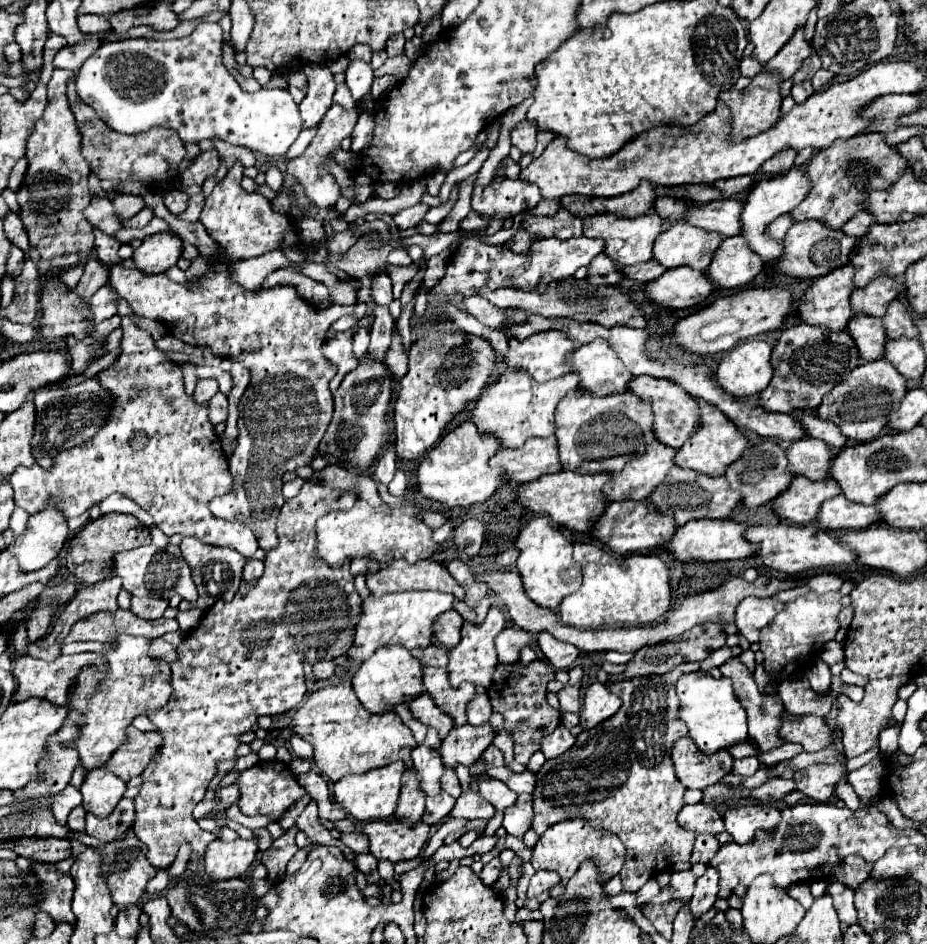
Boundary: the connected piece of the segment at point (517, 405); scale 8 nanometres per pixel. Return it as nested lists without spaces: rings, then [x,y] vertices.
[[[508,369],[496,383],[488,385],[482,397],[468,411],[468,419],[478,425],[480,433],[492,433],[500,441],[502,447],[522,447],[526,439],[532,437],[550,437],[556,431],[554,413],[558,401],[578,387],[578,375],[568,373],[560,379],[538,383],[528,371]]]

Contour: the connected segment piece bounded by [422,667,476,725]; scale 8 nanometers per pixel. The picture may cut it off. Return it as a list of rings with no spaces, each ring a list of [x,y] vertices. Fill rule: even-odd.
[[[424,667],[424,687],[432,695],[434,703],[452,719],[456,725],[466,723],[466,703],[474,697],[476,687],[472,683],[462,683],[462,687],[450,687],[446,667]]]

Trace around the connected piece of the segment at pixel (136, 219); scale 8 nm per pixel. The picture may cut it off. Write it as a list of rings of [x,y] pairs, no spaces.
[[[144,207],[144,209],[142,209],[140,213],[136,213],[132,219],[124,221],[124,225],[128,225],[128,227],[144,227],[152,217],[154,217],[152,209],[150,209],[150,207]]]

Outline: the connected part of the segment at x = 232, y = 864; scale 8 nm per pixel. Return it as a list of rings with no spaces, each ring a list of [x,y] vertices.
[[[216,838],[206,849],[206,873],[212,879],[230,879],[240,877],[248,871],[258,851],[258,839],[242,839],[224,841]]]

